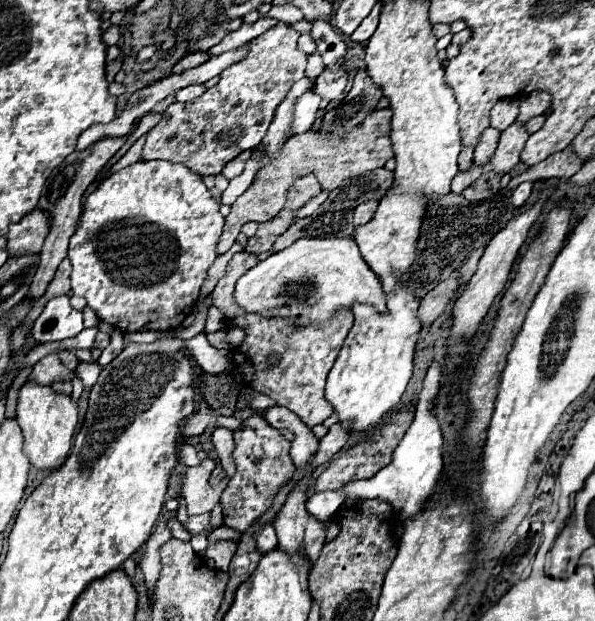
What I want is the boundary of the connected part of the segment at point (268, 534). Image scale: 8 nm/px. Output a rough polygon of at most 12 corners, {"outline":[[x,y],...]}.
{"outline":[[271,524],[255,532],[255,544],[261,552],[277,546],[277,534]]}

